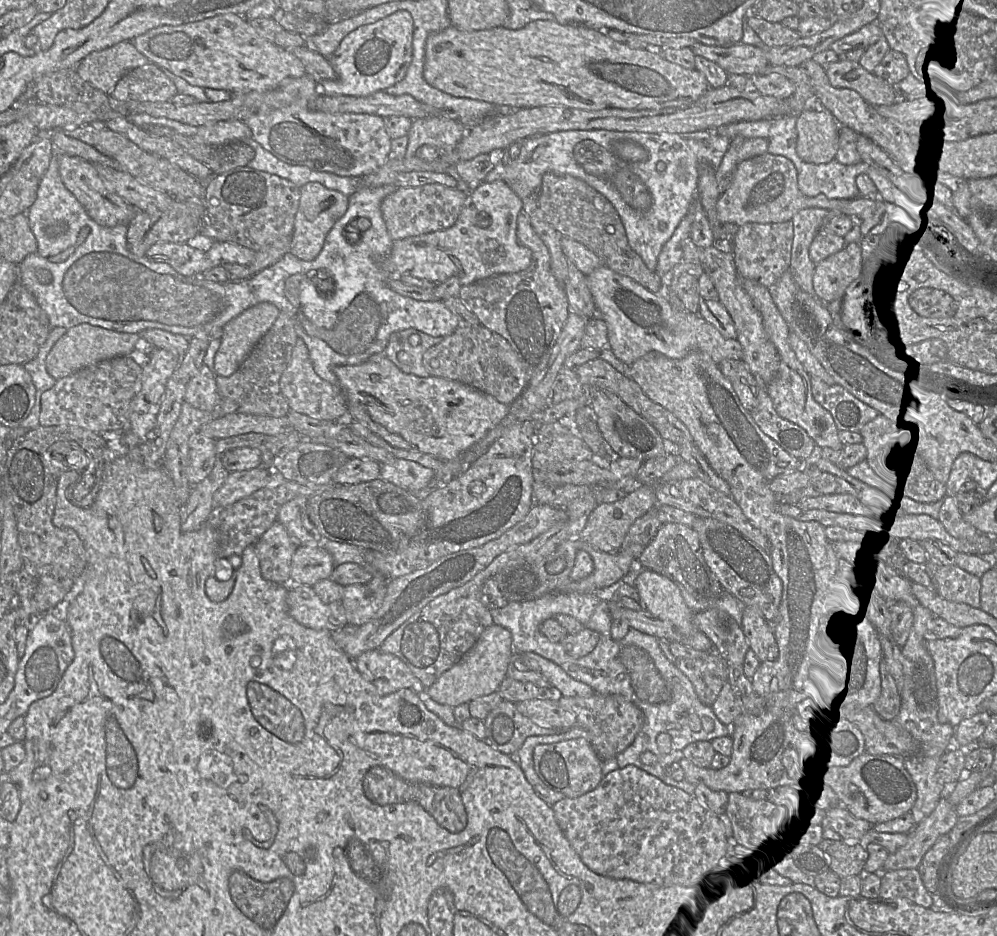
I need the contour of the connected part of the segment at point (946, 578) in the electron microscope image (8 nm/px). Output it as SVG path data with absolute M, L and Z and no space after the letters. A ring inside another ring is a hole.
M928 559L927 568L931 572L932 588L942 598L980 607L981 580L956 564L944 565Z

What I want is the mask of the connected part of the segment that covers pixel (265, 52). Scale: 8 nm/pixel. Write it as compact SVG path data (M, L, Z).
M232 13L182 25L159 26L135 37L131 43L147 57L150 63L156 64L162 70L170 71L189 84L203 89L226 90L231 94L269 91L278 87L286 79L299 78L306 74L302 62L290 49L281 48L262 38L243 16Z

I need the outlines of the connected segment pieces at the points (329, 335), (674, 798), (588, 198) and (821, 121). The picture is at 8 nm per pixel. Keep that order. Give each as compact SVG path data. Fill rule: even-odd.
M54 146L54 154L39 184L36 200L26 211L37 240L35 253L42 257L42 271L47 279L33 279L33 286L23 280L23 286L47 314L51 328L69 329L83 323L125 333L141 333L146 329L158 328L187 338L213 340L221 338L223 327L244 310L261 302L271 302L280 311L293 316L296 333L307 346L315 373L329 383L338 385L334 373L336 366L358 365L372 355L384 354L393 332L412 328L433 337L445 337L458 327L457 317L444 305L443 300L416 300L396 293L387 285L387 279L391 276L383 269L383 261L389 256L393 241L382 217L381 203L397 189L393 184L362 187L350 195L345 214L330 229L320 253L313 260L301 260L289 251L272 266L245 280L211 282L202 275L184 276L167 263L154 262L146 256L130 252L127 247L128 224L114 227L98 225L64 185L59 172L59 153ZM358 218L370 222L370 227L361 233L358 229L360 222L352 221ZM356 235L361 236L361 240L355 246L349 245L352 236ZM289 282L292 282L292 290L298 290L295 303L283 290L283 285Z
M627 765L624 768L618 768L603 775L596 788L576 798L565 797L552 805L552 809L562 832L583 863L596 874L608 878L628 879L668 888L687 888L695 885L706 875L720 867L727 857L734 853L737 848L737 843L734 838L726 837L718 815L711 812L694 795L690 795L679 788L667 785L659 778L650 775L634 765Z
M547 172L542 177L538 204L545 220L563 237L571 238L586 246L598 256L604 266L630 277L651 292L661 292L662 278L655 271L647 268L641 257L630 247L624 225L613 205L586 182L571 175Z
M808 108L797 116L796 152L807 163L824 164L836 158L840 125L827 110Z

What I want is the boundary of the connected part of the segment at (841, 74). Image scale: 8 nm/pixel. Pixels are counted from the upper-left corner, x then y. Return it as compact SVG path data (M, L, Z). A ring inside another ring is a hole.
M838 60L825 66L825 70L833 87L854 90L873 107L892 105L898 101L894 86L868 72L859 62Z

